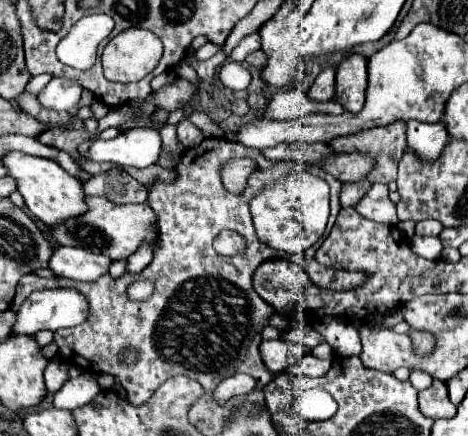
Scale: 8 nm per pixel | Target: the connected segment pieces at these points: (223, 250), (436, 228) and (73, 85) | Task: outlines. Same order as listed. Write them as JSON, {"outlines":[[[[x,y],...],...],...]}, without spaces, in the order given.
{"outlines":[[[[223,230],[217,236],[217,242],[213,242],[213,248],[223,256],[241,254],[241,250],[245,250],[245,238],[241,238],[241,234],[237,234],[235,230]]],[[[421,220],[415,226],[415,234],[421,234],[421,236],[439,236],[441,230],[443,226],[437,220]]],[[[53,78],[37,96],[39,104],[49,108],[49,110],[57,110],[57,112],[67,112],[75,106],[79,106],[81,100],[81,92],[83,88],[75,82],[75,80],[67,80],[67,78]]]]}

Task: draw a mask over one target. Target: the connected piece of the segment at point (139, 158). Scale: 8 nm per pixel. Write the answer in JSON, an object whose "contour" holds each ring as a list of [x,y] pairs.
{"contour":[[[133,128],[129,132],[121,132],[113,140],[95,140],[85,154],[83,160],[91,162],[113,162],[121,166],[147,168],[153,166],[159,158],[161,136],[151,128]]]}

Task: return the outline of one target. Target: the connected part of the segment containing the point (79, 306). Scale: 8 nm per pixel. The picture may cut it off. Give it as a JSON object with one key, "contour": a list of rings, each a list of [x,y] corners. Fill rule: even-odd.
{"contour":[[[53,288],[53,290],[37,290],[29,294],[29,298],[21,304],[17,312],[17,326],[13,334],[33,336],[39,330],[59,330],[85,322],[89,316],[89,302],[85,302],[85,294],[73,288]]]}

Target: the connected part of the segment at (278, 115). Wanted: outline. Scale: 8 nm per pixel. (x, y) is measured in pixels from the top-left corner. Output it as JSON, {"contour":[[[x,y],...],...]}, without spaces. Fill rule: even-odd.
{"contour":[[[287,88],[277,92],[271,98],[271,104],[265,110],[265,118],[273,118],[273,120],[293,120],[293,118],[303,118],[315,112],[323,112],[323,114],[343,114],[347,112],[339,102],[313,102],[307,98],[305,92],[295,90],[295,88]]]}

